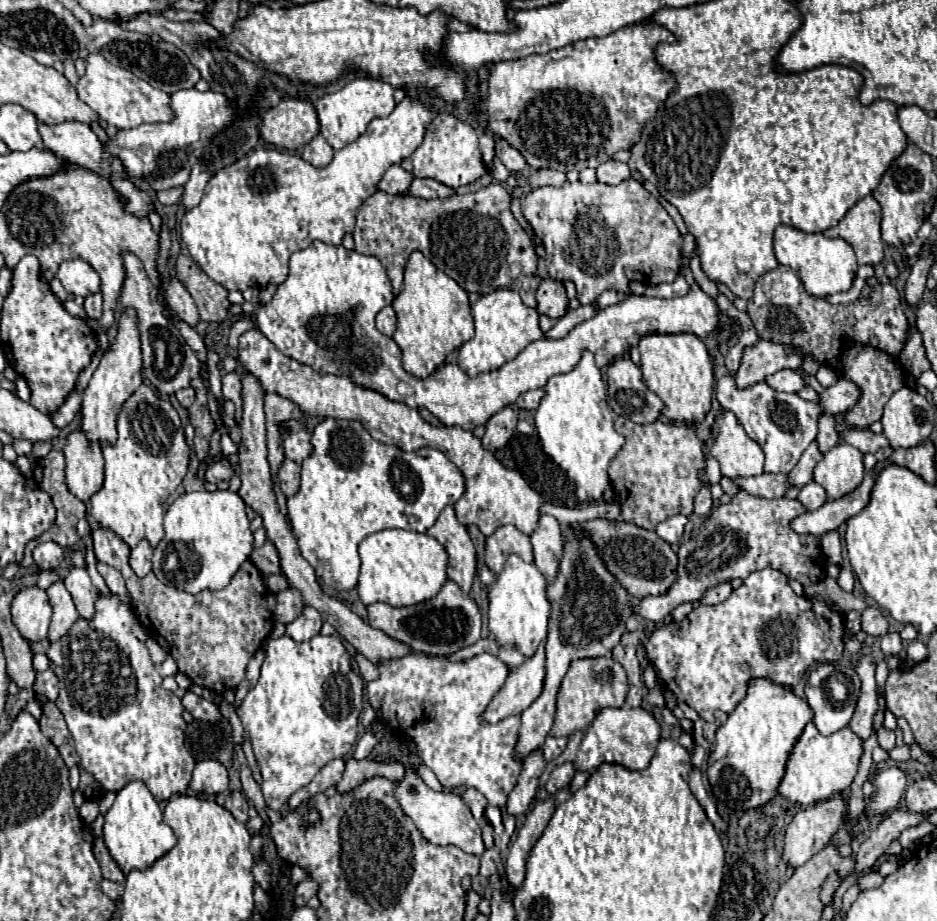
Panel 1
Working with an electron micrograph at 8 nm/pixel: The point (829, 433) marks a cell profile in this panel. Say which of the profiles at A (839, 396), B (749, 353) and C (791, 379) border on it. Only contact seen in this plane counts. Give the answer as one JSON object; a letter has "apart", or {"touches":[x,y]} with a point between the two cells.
{"A":{"touches":[829,413]},"B":"apart","C":"apart"}

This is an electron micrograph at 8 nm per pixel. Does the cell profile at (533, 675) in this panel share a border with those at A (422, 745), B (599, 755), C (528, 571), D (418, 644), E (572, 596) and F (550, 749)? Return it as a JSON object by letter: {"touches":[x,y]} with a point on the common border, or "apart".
{"A":{"touches":[491,700]},"B":"apart","C":{"touches":[535,650]},"D":"apart","E":{"touches":[543,680]},"F":"apart"}

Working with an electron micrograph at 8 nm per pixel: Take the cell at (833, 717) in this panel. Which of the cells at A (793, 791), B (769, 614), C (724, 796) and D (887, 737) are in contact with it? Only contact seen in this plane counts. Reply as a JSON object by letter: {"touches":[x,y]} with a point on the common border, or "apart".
{"A":{"touches":[829,734]},"B":{"touches":[827,662]},"C":{"touches":[810,708]},"D":"apart"}

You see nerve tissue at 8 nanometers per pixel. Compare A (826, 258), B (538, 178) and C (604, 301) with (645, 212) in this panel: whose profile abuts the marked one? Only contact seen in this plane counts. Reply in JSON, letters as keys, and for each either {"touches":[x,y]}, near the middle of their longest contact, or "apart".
{"A":"apart","B":{"touches":[549,185]},"C":{"touches":[609,289]}}

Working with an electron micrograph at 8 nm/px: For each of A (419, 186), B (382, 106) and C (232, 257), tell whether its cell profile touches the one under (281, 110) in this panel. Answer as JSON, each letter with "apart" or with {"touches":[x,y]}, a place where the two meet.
{"A":"apart","B":{"touches":[317,115]},"C":{"touches":[282,149]}}

